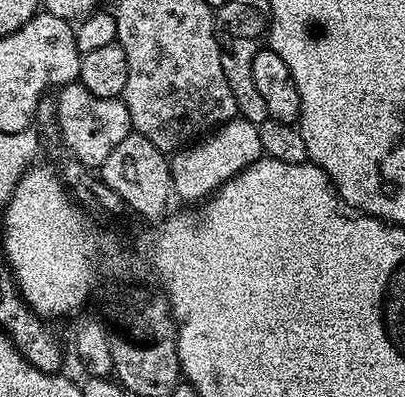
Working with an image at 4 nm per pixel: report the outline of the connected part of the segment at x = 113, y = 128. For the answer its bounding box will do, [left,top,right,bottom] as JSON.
[55,81,133,169]

